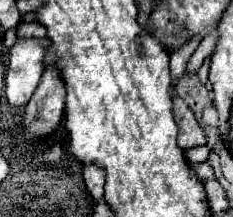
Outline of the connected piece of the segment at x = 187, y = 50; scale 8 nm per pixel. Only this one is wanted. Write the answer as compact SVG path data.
M196 36L178 51L170 54L169 66L173 85L184 74L186 65L191 55L194 53L202 39L202 37Z

